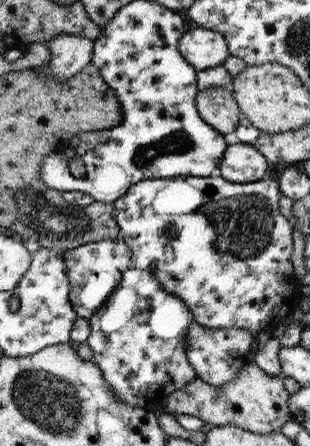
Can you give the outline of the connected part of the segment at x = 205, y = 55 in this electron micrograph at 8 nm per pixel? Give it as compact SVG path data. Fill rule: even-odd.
M200 26L184 32L179 49L192 66L200 70L224 65L231 55L226 39L219 32Z

